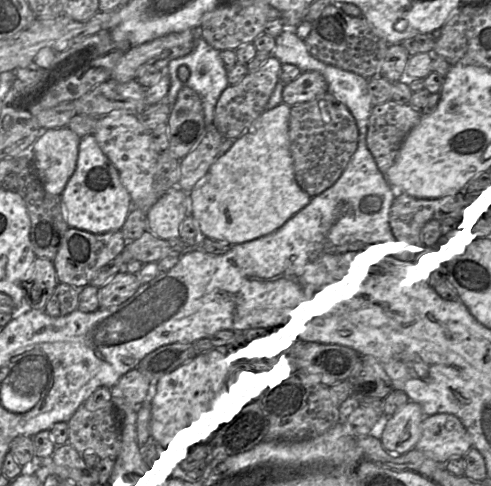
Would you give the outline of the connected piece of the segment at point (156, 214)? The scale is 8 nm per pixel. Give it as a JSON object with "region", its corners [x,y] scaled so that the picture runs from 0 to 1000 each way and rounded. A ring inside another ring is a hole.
{"region":[[[356,385],[324,407],[297,440],[305,479],[332,494],[367,490],[367,463],[387,442],[387,401]]]}

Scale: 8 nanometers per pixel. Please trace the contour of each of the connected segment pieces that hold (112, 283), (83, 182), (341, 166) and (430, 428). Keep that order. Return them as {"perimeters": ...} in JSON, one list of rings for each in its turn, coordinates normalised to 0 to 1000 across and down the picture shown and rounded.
{"perimeters":[[[[242,560],[202,595],[204,636],[251,628],[287,586],[277,564]]],[[[191,278],[165,284],[155,348],[124,407],[138,465],[189,481],[246,473],[271,428],[238,348],[208,313]]],[[[676,191],[633,210],[593,220],[589,305],[599,333],[601,368],[635,407],[676,385],[699,358],[731,292],[731,267],[713,226]]],[[[916,850],[870,854],[845,922],[896,955],[921,940],[943,940],[963,920],[949,881]]]]}

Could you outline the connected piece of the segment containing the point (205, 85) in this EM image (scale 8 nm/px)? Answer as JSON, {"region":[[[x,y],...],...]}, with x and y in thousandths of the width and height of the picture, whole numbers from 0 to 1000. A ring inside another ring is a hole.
{"region":[[[405,74],[397,86],[395,101],[385,111],[344,126],[340,152],[346,160],[346,179],[338,202],[330,206],[330,210],[350,216],[371,179],[381,177],[391,181],[411,204],[415,241],[422,259],[434,263],[438,218],[450,191],[466,177],[462,163],[464,148],[458,142],[450,119],[450,105],[434,99],[418,80]],[[371,136],[385,142],[385,160],[379,167],[369,167],[363,156],[363,144]]]}

